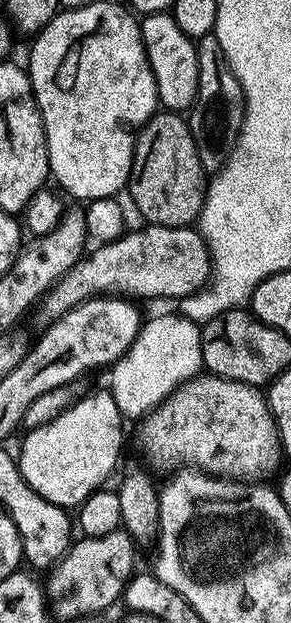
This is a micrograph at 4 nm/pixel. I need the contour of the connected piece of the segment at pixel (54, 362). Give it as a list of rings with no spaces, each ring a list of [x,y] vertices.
[[[96,297],[58,316],[52,322],[55,324],[34,340],[33,357],[25,361],[25,387],[29,397],[35,399],[35,393],[49,393],[49,389],[74,384],[78,375],[94,367],[107,369],[118,362],[133,345],[141,326],[139,311],[130,302],[127,297]]]

